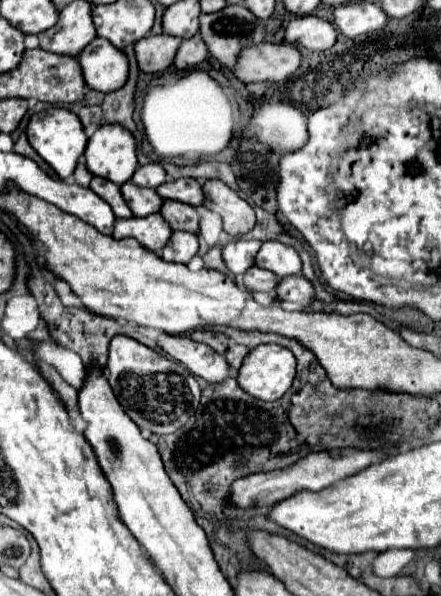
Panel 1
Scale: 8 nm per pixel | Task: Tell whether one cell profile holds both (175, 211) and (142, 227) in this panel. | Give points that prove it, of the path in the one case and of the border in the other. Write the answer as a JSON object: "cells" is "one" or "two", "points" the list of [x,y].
{"cells":"two","points":[[160,213],[162,215],[162,218],[164,218],[164,220],[168,223],[168,226],[170,226],[170,228],[173,231]]}

